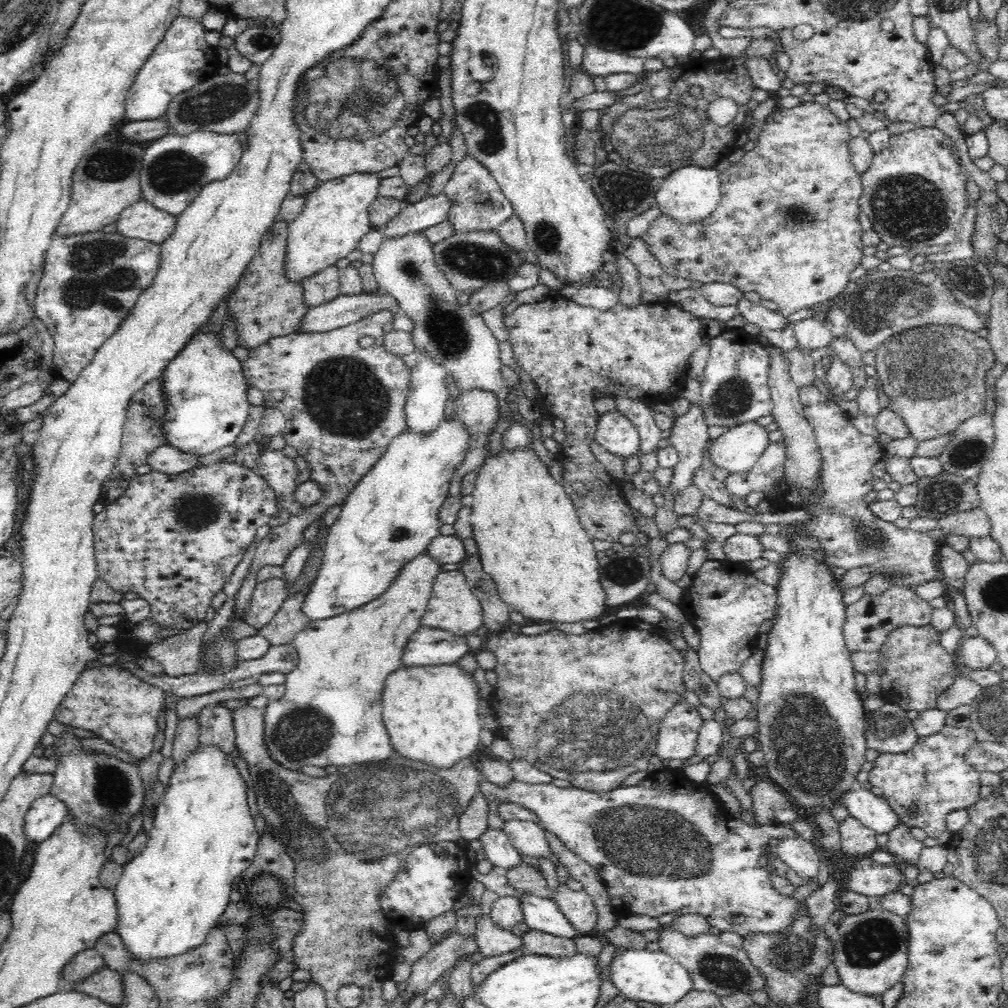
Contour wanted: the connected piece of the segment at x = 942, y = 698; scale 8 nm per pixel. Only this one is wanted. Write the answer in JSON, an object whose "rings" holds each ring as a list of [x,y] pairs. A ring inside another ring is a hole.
{"rings":[[[960,673],[954,682],[937,698],[936,709],[951,711],[962,705],[970,705],[984,688]]]}

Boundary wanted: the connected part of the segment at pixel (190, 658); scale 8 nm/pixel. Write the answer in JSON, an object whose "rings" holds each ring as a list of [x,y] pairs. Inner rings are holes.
{"rings":[[[201,621],[194,628],[147,647],[147,653],[154,657],[164,669],[166,676],[184,676],[197,672],[199,653],[204,632],[210,623]]]}

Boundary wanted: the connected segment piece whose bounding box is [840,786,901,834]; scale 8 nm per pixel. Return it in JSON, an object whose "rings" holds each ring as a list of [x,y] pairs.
{"rings":[[[855,786],[846,790],[846,794],[840,798],[840,805],[846,807],[849,814],[865,827],[874,829],[878,834],[888,834],[901,825],[900,817],[888,806],[886,799],[870,789]]]}

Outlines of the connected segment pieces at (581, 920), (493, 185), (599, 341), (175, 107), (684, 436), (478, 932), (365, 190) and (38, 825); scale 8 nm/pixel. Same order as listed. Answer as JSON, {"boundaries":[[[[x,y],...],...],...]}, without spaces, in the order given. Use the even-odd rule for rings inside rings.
{"boundaries":[[[[560,884],[554,893],[553,901],[566,915],[566,919],[576,929],[577,934],[595,934],[597,922],[595,902],[584,889],[574,891]]],[[[468,154],[455,166],[443,192],[452,199],[448,219],[452,221],[456,234],[477,230],[496,231],[505,220],[514,215],[513,206],[491,172],[476,157]]],[[[549,297],[534,303],[521,303],[514,312],[503,318],[509,336],[507,338],[514,350],[516,364],[520,370],[528,372],[538,386],[538,404],[552,412],[552,418],[563,420],[565,439],[558,452],[558,459],[563,463],[562,487],[572,500],[580,525],[592,540],[603,540],[618,543],[624,532],[635,534],[640,527],[632,513],[628,502],[623,498],[622,486],[610,475],[592,451],[590,444],[594,442],[597,428],[594,410],[594,394],[604,392],[616,398],[630,398],[652,406],[664,400],[672,400],[674,394],[679,395],[685,384],[686,362],[692,352],[702,346],[704,332],[701,316],[682,310],[677,305],[656,302],[638,304],[628,308],[618,302],[614,308],[602,312],[589,306],[580,306],[565,297]],[[574,482],[581,482],[588,489],[588,496],[578,496],[572,489]]],[[[224,74],[204,80],[201,84],[177,94],[170,100],[162,119],[170,123],[172,134],[186,136],[191,132],[210,131],[217,134],[243,132],[252,120],[259,105],[259,92],[256,77],[252,75]]],[[[690,403],[688,411],[676,418],[671,428],[669,444],[678,450],[679,460],[673,466],[673,478],[670,486],[676,497],[688,486],[692,486],[692,474],[702,466],[702,451],[709,443],[708,423],[700,403]]],[[[489,914],[476,917],[477,926],[474,934],[478,943],[478,952],[482,958],[488,959],[494,956],[505,955],[514,950],[520,950],[523,940],[520,936],[496,925]]],[[[354,171],[352,174],[333,178],[320,183],[305,200],[300,214],[288,224],[286,248],[286,277],[293,282],[303,282],[308,275],[317,273],[328,265],[334,265],[340,258],[347,257],[350,252],[358,248],[360,239],[373,229],[369,219],[369,208],[378,196],[380,175],[374,171]]],[[[53,794],[37,798],[24,818],[24,835],[32,842],[40,843],[52,836],[67,814],[67,806]]]]}

